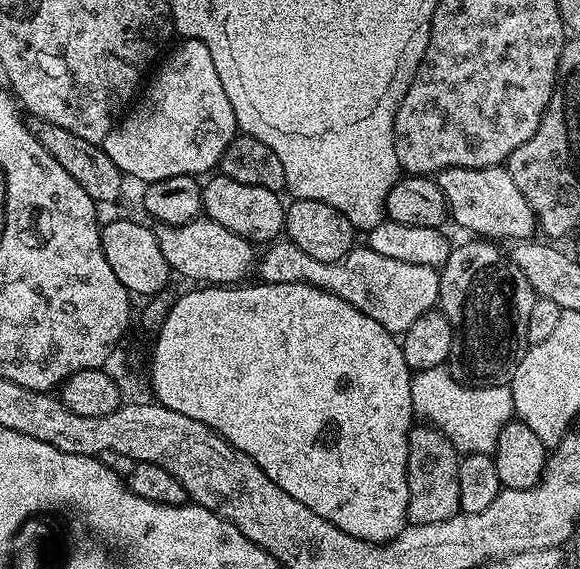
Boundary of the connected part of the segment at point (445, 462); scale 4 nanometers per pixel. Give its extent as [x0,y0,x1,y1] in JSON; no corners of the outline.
[406,425,461,525]

